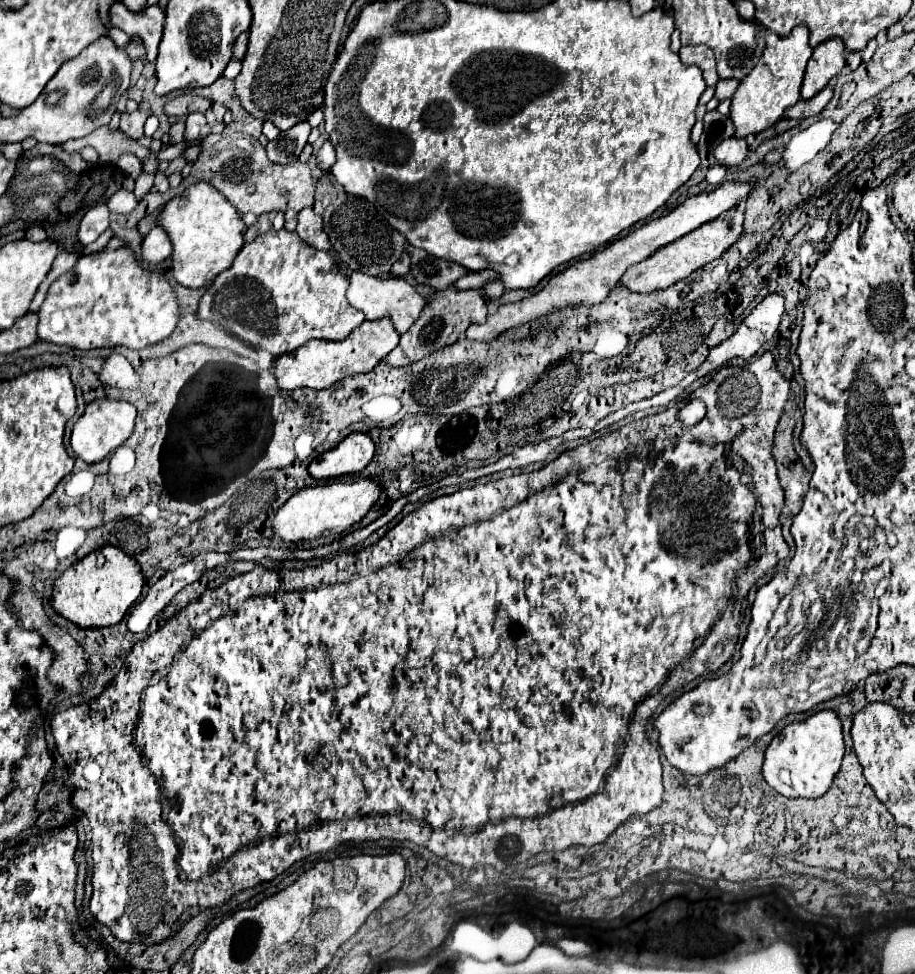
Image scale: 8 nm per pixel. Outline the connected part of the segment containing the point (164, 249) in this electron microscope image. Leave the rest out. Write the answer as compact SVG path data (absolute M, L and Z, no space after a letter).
M154 227L142 243L142 259L150 265L156 265L170 255L172 255L170 237L166 235L166 231L162 231L162 227Z

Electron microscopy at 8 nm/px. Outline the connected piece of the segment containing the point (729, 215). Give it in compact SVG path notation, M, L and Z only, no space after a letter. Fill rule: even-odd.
M738 209L724 211L720 217L712 219L710 223L704 223L702 227L680 237L678 241L658 249L646 261L640 261L638 265L630 267L622 277L622 285L636 293L644 293L644 291L650 293L650 291L666 289L680 279L686 279L690 273L704 267L712 259L718 259L726 249L730 249L742 235L742 223L744 223L744 211L738 211Z

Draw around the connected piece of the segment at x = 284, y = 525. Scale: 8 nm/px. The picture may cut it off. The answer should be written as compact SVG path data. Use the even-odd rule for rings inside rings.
M360 477L348 481L334 481L332 485L316 485L296 491L276 513L274 533L286 543L312 545L330 535L338 535L360 523L362 517L376 505L382 495L382 483L376 477Z

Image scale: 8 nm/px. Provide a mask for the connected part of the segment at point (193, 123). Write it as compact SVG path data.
M190 113L186 117L186 139L196 139L206 127L206 117L202 113Z

